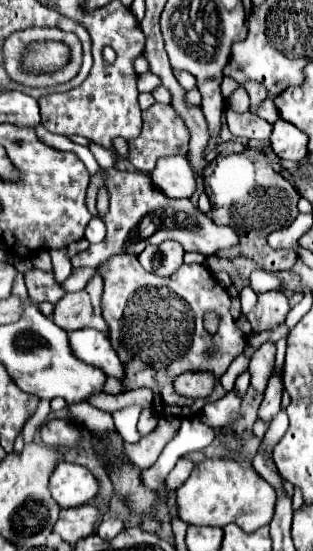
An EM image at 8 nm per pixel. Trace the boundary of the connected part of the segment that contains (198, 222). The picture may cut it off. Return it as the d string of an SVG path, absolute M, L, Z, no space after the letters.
M111 168L107 172L105 188L107 188L110 203L109 212L103 216L103 222L107 226L107 236L103 242L91 244L85 252L79 252L77 256L73 256L71 258L73 268L81 268L81 266L97 268L101 262L121 252L141 254L149 242L161 244L163 240L175 240L187 252L201 252L203 256L215 256L219 250L233 248L239 244L239 236L233 228L217 226L207 214L195 208L191 200L173 200L173 198L167 198L163 192L157 192L151 178L147 178L141 172Z

